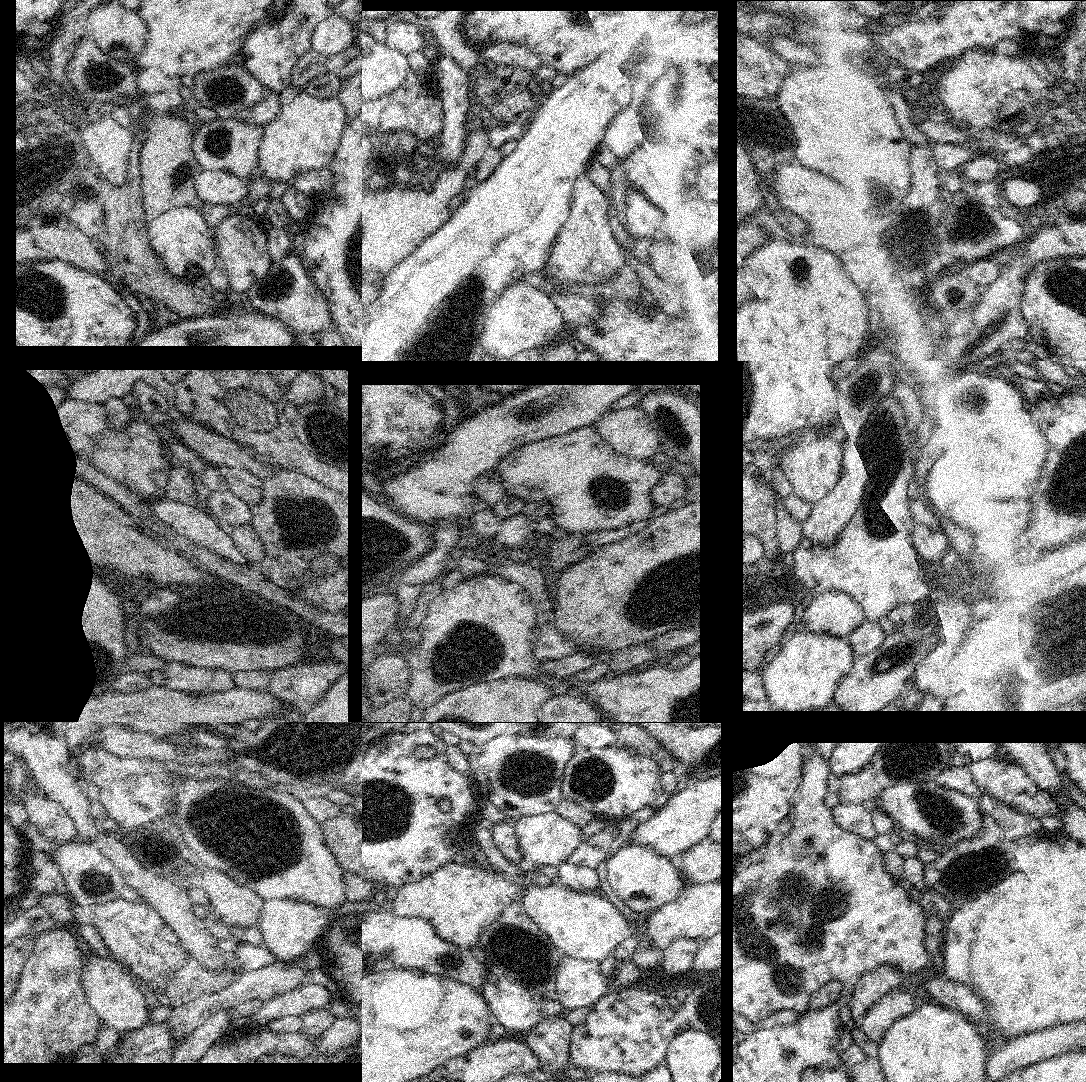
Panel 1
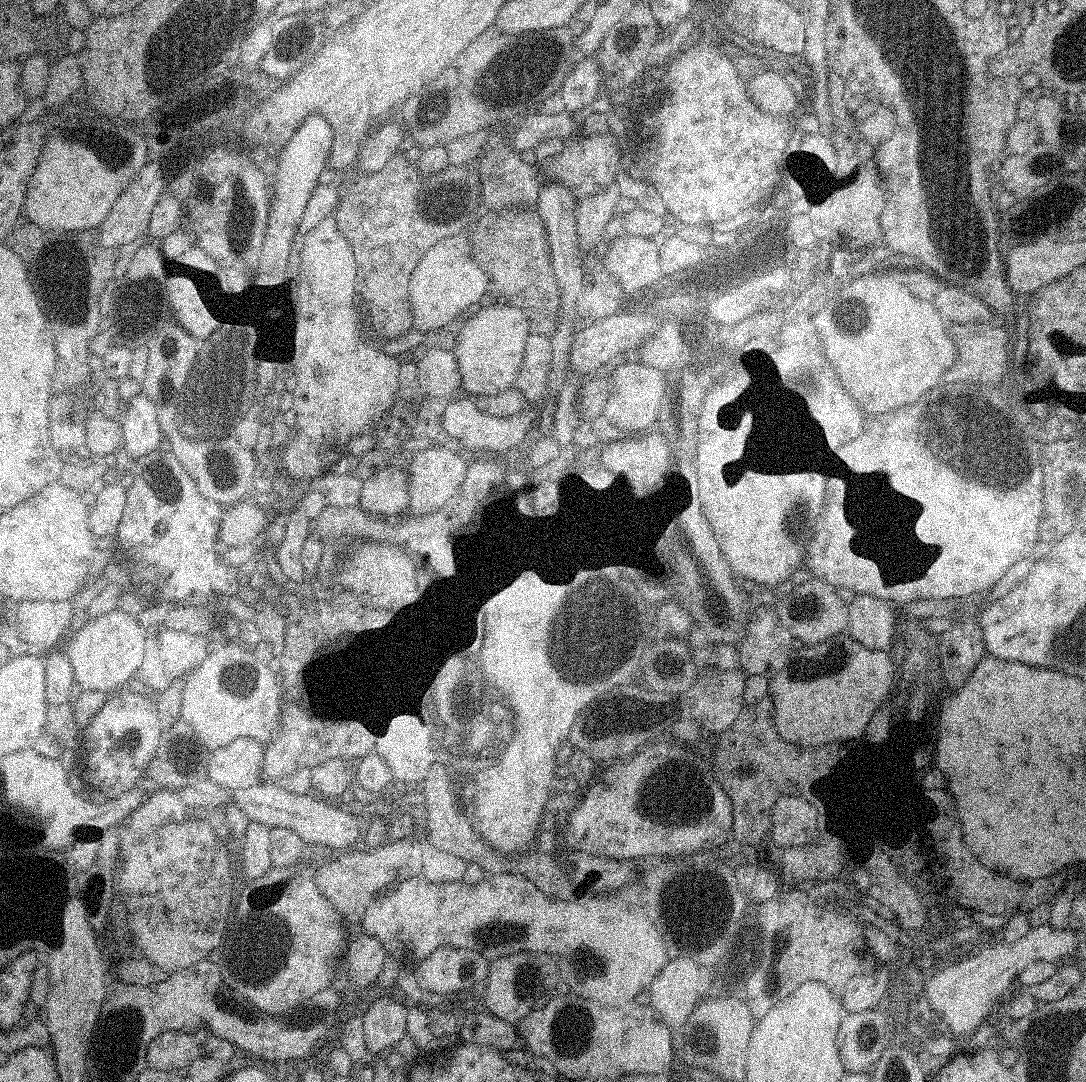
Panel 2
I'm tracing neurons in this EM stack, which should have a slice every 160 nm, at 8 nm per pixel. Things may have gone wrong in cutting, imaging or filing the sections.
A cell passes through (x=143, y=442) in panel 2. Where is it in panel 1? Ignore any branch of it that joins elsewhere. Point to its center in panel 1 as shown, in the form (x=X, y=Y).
(x=640, y=216)

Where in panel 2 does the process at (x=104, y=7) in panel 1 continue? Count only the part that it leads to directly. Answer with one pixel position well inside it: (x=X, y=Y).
(x=862, y=992)

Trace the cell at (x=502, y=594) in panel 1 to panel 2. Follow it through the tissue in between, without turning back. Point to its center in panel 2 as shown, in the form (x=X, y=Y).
(x=330, y=779)

